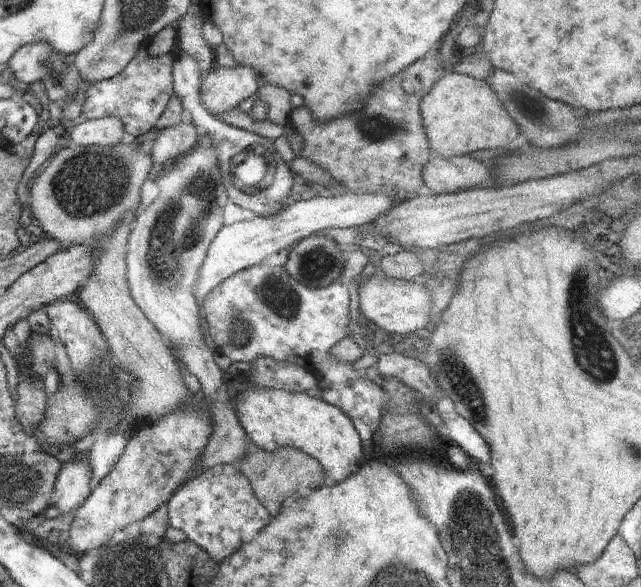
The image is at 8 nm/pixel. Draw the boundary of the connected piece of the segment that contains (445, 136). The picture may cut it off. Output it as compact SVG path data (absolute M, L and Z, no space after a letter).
M446 72L422 98L420 114L431 154L442 158L464 157L478 150L508 149L521 142L520 126L504 110L486 80Z

